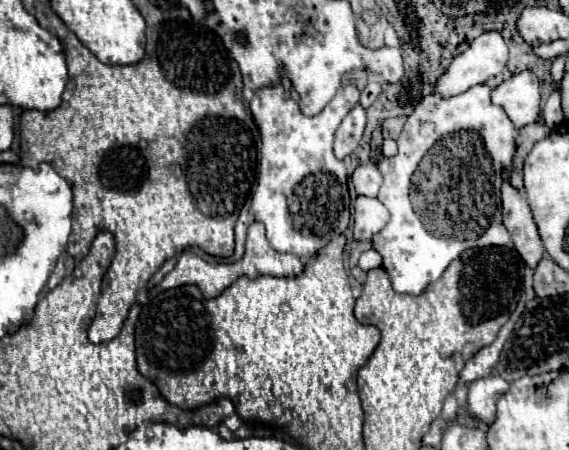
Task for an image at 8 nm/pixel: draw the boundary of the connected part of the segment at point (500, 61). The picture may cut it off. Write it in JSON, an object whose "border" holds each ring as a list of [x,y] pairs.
{"border":[[[490,31],[490,33],[482,33],[480,37],[476,37],[468,49],[464,49],[460,55],[456,55],[452,59],[452,63],[448,65],[448,69],[438,77],[436,85],[434,85],[434,91],[438,95],[442,95],[444,99],[446,97],[452,97],[452,95],[458,95],[458,93],[464,93],[466,89],[470,89],[472,85],[480,85],[480,83],[486,83],[490,77],[498,75],[504,67],[506,67],[506,61],[508,61],[508,47],[502,39],[502,35],[498,31]]]}

